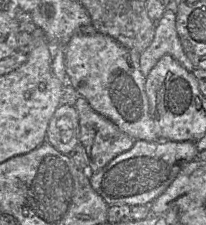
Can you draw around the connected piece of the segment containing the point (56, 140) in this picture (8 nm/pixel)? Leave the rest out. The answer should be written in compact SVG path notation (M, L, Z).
M61 103L49 121L46 141L68 155L80 142L79 115L75 106Z

